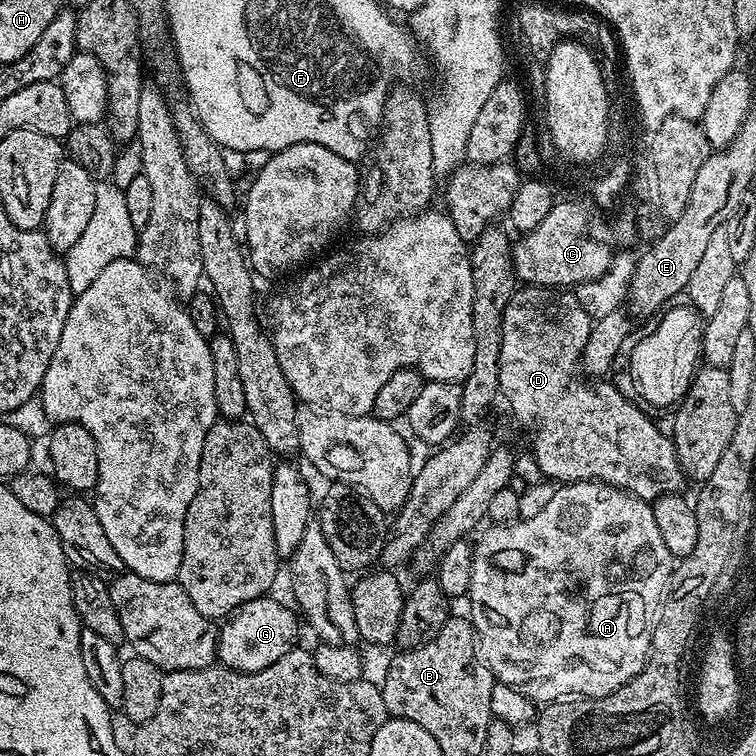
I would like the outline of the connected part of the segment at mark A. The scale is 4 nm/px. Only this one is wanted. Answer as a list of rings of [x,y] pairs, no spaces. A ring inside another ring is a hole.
[[[598,480],[560,484],[557,489],[533,516],[525,515],[515,524],[489,527],[489,532],[480,541],[475,541],[472,549],[474,570],[470,573],[470,590],[466,597],[467,603],[472,603],[470,619],[472,627],[476,629],[478,651],[492,671],[493,677],[540,706],[565,698],[608,696],[643,670],[644,651],[648,648],[648,620],[652,620],[656,596],[660,596],[664,576],[668,576],[668,552],[664,552],[666,542],[662,542],[662,536],[658,534],[658,522],[654,522],[649,501],[639,500],[621,488],[612,484],[601,484]]]

